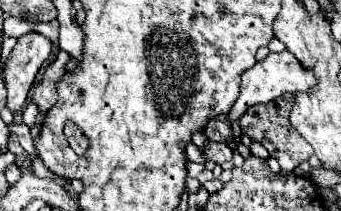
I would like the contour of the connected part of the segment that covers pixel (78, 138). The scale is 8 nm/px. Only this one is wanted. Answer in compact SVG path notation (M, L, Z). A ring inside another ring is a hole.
M68 122L66 124L66 138L68 138L68 144L70 148L76 152L76 154L84 154L88 150L88 142L86 142L86 136L84 132L74 126L74 122Z

